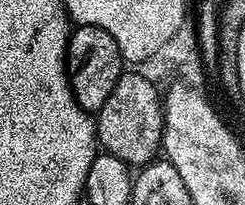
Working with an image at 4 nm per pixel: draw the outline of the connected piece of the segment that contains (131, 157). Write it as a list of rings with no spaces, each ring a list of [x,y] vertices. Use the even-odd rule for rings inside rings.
[[[138,70],[123,71],[116,90],[108,94],[108,102],[96,114],[98,143],[103,153],[120,158],[125,164],[149,164],[159,155],[164,126],[163,101],[157,85],[141,76]]]

